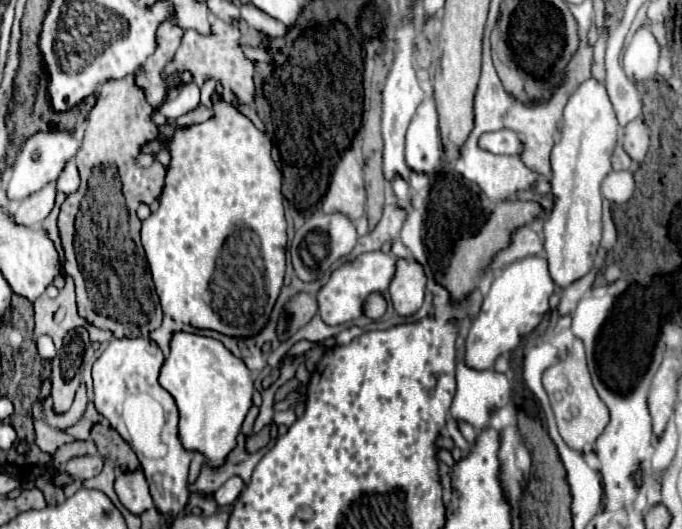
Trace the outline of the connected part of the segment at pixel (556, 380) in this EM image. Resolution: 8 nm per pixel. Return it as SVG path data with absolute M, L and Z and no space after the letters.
M579 339L575 341L567 359L561 359L559 363L551 365L545 371L543 387L551 399L551 407L553 407L557 427L559 427L563 441L575 451L583 451L587 445L593 445L595 433L599 437L609 423L609 409L601 401L601 397L597 395L597 391L591 383L591 375L589 375L587 361L585 361L585 349L583 349L583 343Z

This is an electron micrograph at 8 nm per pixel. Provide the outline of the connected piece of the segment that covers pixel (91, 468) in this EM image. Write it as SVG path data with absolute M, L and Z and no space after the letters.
M89 455L73 457L65 465L65 473L69 477L73 477L73 479L83 479L85 481L85 479L91 479L91 477L99 475L101 469L103 469L103 463L105 463L105 459L101 455L95 455L95 457L89 457Z

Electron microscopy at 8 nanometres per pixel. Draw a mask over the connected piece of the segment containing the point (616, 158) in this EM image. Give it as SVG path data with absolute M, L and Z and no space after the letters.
M621 143L615 147L615 151L613 151L613 169L627 169L631 165L631 159L629 159L629 155L623 151L623 147L621 147Z

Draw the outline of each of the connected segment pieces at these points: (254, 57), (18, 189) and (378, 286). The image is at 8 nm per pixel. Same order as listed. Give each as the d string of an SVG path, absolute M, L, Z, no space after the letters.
M245 47L243 49L243 55L255 65L255 63L259 63L259 61L263 61L263 63L269 63L269 65L273 65L275 61L273 61L273 57L265 51L265 49L259 49L259 47Z
M49 127L47 131L37 131L31 137L27 137L27 141L19 147L17 159L13 163L11 181L7 185L9 199L21 201L27 195L43 189L47 183L55 181L59 173L65 169L65 165L77 155L79 147L81 147L81 141L75 137L73 131L61 131L57 127Z
M383 251L363 253L355 261L345 263L337 271L333 271L327 285L321 287L317 301L319 301L319 315L327 325L341 325L347 321L353 321L363 315L363 303L371 293L383 293L393 275L395 275L395 263L397 259L393 255L385 255Z

